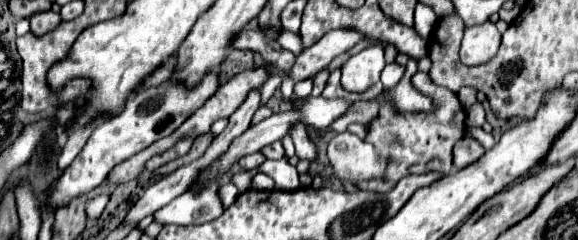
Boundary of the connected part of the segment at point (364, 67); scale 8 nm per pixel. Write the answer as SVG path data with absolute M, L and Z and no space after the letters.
M370 46L360 54L352 56L342 66L342 86L348 92L364 92L380 80L384 68L384 48Z

